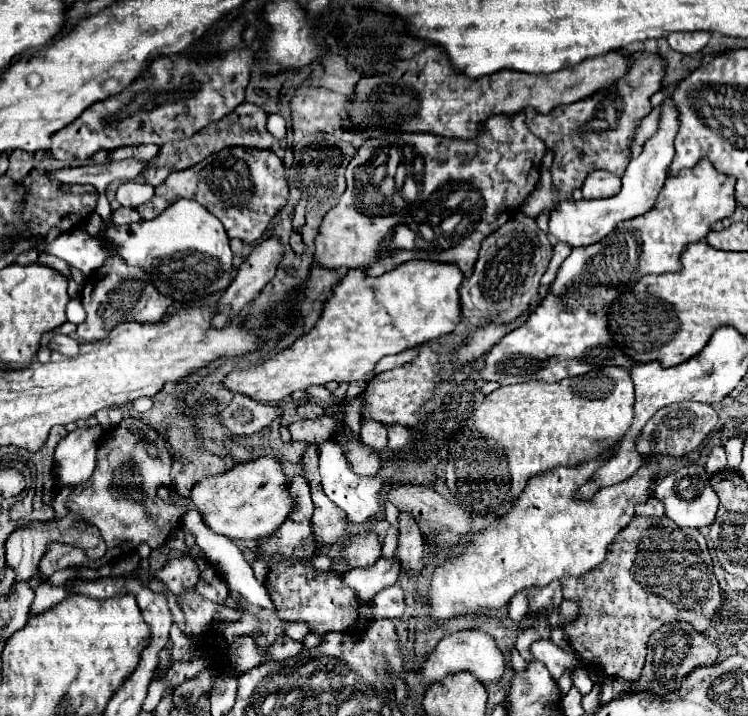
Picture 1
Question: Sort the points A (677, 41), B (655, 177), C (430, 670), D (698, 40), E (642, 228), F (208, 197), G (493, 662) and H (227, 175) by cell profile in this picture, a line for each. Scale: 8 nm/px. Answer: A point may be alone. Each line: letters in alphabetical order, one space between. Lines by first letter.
A D
B
C G
E
F H

